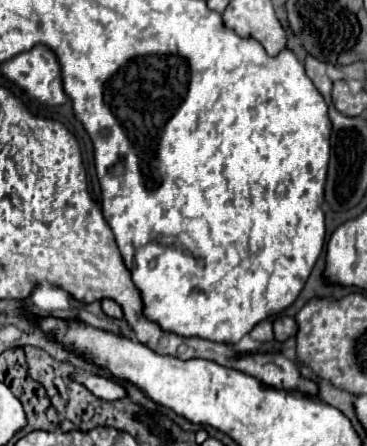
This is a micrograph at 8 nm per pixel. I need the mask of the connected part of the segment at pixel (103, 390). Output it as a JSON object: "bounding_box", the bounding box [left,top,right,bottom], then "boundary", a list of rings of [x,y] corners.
{"bounding_box":[74,375,126,401],"boundary":[[[74,375],[74,379],[82,385],[86,385],[96,397],[106,399],[106,401],[118,401],[126,397],[126,389],[114,381],[114,379],[106,379],[106,377],[84,377],[84,375]]]}

